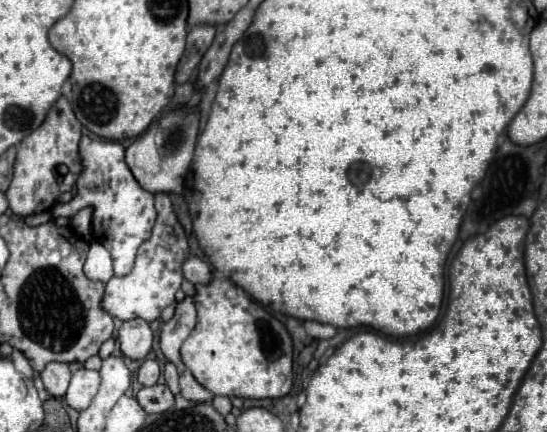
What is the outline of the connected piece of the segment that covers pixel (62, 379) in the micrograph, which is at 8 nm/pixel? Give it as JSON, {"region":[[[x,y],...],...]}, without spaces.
{"region":[[[49,363],[43,371],[41,371],[41,379],[43,385],[47,387],[47,391],[51,391],[55,397],[65,397],[65,391],[69,387],[71,381],[71,369],[67,363]]]}

